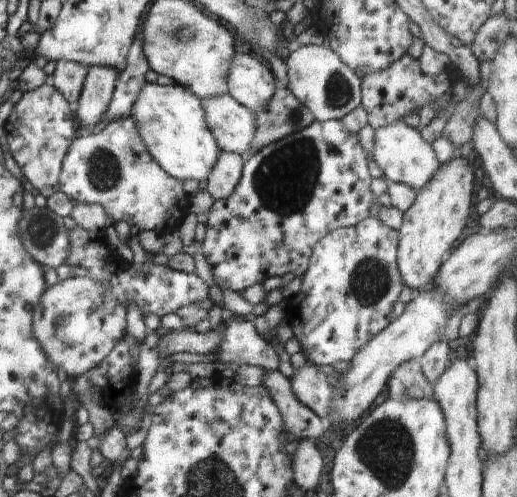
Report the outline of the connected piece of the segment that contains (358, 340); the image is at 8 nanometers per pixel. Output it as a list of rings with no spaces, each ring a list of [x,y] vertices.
[[[369,216],[357,226],[331,231],[314,246],[300,293],[285,304],[287,322],[293,325],[295,337],[301,343],[301,352],[312,364],[323,367],[342,361],[351,362],[375,335],[394,320],[392,312],[405,287],[397,262],[399,241],[398,231]]]

